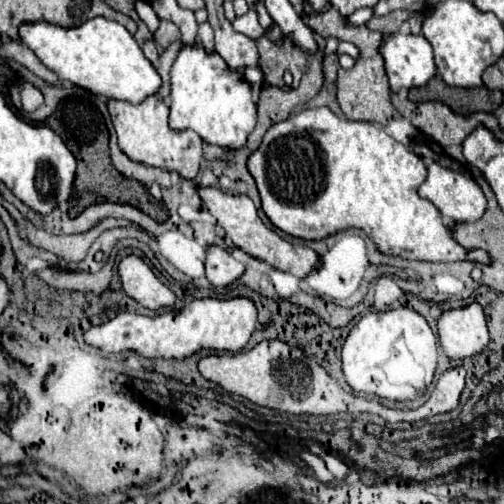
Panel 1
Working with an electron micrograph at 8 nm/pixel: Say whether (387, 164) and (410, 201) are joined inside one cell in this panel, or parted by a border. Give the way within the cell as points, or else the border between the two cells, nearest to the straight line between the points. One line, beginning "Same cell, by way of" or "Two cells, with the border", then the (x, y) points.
Same cell, by way of (408, 203)

